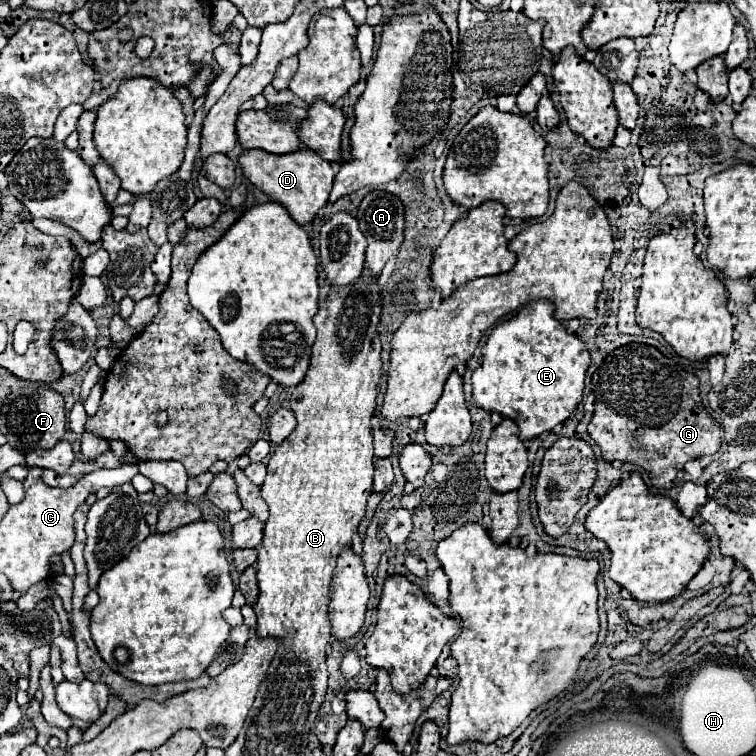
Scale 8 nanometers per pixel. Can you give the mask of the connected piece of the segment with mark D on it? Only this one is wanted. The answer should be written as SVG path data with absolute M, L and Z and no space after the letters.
M301 147L299 151L287 153L287 155L273 155L261 149L249 149L239 155L239 165L243 169L243 175L257 189L267 193L271 201L283 205L299 225L313 221L317 211L327 203L333 177L335 177L331 163L323 161L321 157L317 157L313 151L305 147Z

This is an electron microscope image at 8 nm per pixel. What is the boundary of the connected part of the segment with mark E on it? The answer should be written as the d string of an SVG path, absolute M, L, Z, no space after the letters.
M533 301L509 321L499 323L483 351L481 371L473 373L473 401L519 425L521 439L535 439L567 421L583 399L583 379L591 365L587 347L553 317L551 301Z

